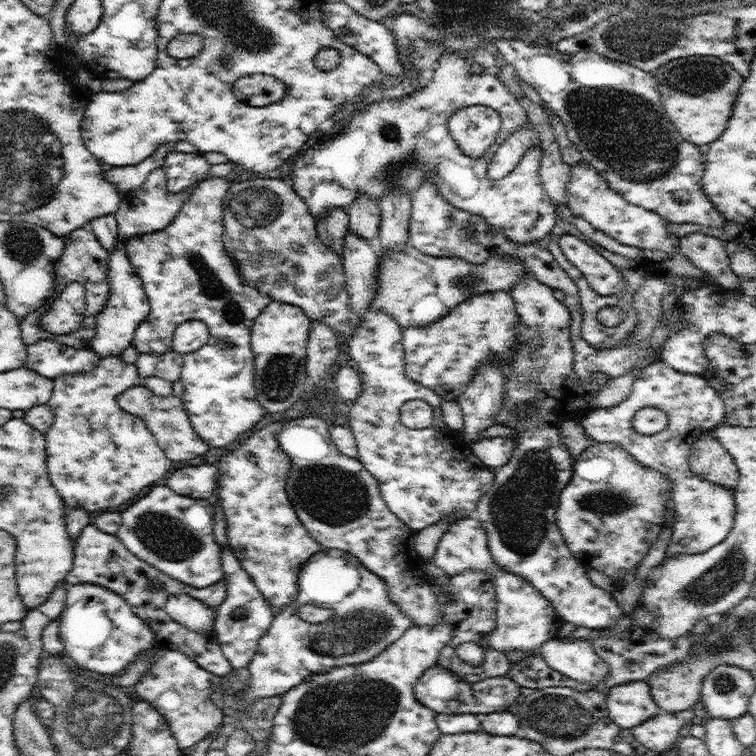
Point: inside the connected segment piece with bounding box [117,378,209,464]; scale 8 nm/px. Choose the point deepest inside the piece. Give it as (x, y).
(168, 421)

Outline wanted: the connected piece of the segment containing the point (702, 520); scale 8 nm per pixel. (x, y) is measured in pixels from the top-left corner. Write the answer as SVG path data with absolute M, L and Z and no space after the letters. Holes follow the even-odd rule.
M660 360L646 365L640 371L640 375L634 379L630 396L624 399L622 403L613 407L594 409L586 414L582 422L580 422L586 435L593 438L595 443L611 443L618 446L622 451L633 456L634 460L640 465L656 470L660 475L665 475L665 478L670 481L668 500L673 507L673 512L676 514L676 521L674 521L672 538L670 543L668 543L666 552L668 557L706 552L716 546L716 544L724 541L734 526L734 518L736 516L734 488L703 480L703 477L697 476L689 466L689 455L693 444L696 443L700 434L711 431L723 422L723 418L726 416L725 408L726 403L724 403L720 394L716 392L716 389L706 380L703 374L682 373ZM647 406L658 407L663 410L669 420L668 427L654 436L639 434L632 427L636 411Z

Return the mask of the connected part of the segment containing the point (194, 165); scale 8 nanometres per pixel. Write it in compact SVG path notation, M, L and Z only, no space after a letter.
M170 151L160 166L164 170L164 188L170 194L178 194L209 176L211 164L203 154Z

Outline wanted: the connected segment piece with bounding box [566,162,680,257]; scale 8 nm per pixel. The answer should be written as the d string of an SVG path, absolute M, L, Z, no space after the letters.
M588 162L572 166L566 206L570 208L574 215L590 222L598 232L604 232L618 242L622 242L622 244L641 249L660 249L671 257L676 255L676 251L680 247L678 246L678 237L671 235L666 230L668 220L658 216L656 212L646 210L646 208L630 204L630 202L624 200L618 192L614 192L608 186L606 178L602 178Z

